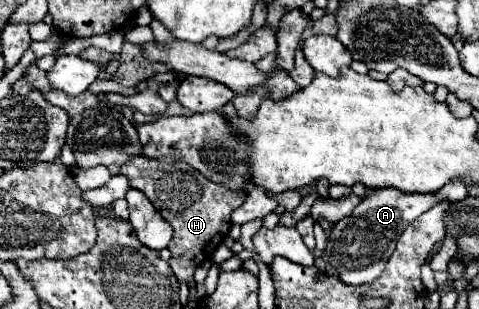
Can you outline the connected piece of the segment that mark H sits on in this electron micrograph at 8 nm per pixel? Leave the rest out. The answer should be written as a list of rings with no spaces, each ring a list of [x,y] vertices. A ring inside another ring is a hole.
[[[137,155],[121,165],[121,173],[127,175],[133,189],[143,191],[153,207],[173,227],[173,239],[169,243],[169,265],[179,281],[193,281],[193,271],[203,261],[211,259],[211,253],[227,237],[231,229],[231,213],[245,201],[245,191],[229,191],[225,185],[205,179],[197,169],[187,163],[157,163],[157,159],[145,159]]]

